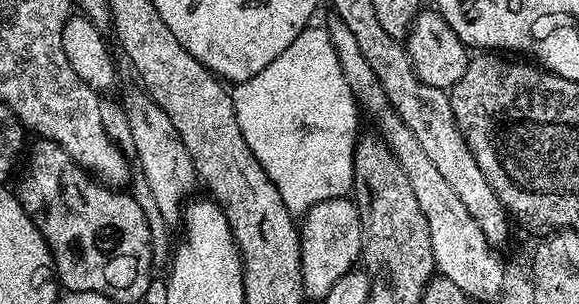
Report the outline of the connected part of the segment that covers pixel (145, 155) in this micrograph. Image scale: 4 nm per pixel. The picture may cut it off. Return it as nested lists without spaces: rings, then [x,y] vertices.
[[[136,90],[127,100],[127,128],[131,131],[131,144],[139,159],[143,180],[151,191],[151,200],[160,218],[167,224],[175,224],[178,220],[180,223],[185,216],[183,199],[194,190],[195,184],[197,188],[197,177],[189,150],[185,150],[173,122],[169,122],[169,114],[165,114],[146,92]]]

